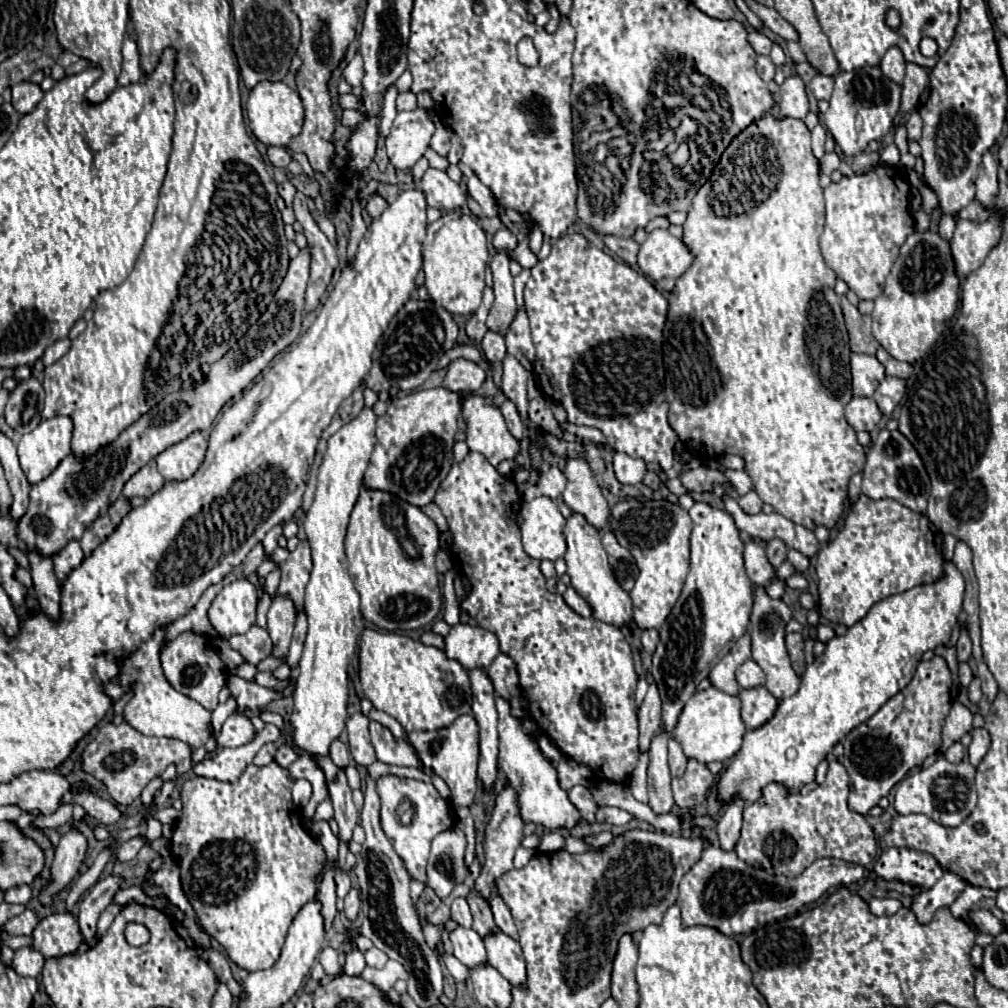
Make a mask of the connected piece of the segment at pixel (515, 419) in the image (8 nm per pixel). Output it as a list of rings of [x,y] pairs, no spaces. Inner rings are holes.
[[[506,399],[506,401],[500,405],[500,411],[502,411],[504,419],[506,419],[508,431],[510,431],[518,441],[522,441],[522,439],[524,439],[524,427],[522,427],[522,421],[520,421],[520,415],[518,415],[514,403]]]

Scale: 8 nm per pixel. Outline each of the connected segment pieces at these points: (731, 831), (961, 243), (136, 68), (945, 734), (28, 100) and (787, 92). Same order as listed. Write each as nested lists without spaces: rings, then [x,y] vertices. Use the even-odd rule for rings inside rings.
[[[734,797],[730,807],[726,809],[726,813],[718,819],[718,837],[720,837],[720,847],[724,851],[734,849],[738,835],[740,835],[740,827],[742,827],[742,809],[744,809],[746,801],[742,797]]]
[[[990,217],[986,223],[958,219],[954,237],[950,241],[950,249],[954,257],[956,275],[960,279],[964,279],[982,265],[988,251],[998,243],[1000,233],[1002,227],[998,217]]]
[[[126,35],[124,47],[122,47],[122,73],[118,77],[118,85],[130,85],[142,77],[140,69],[140,53],[136,41]]]
[[[952,707],[944,727],[942,727],[942,747],[940,751],[944,753],[952,743],[960,741],[960,737],[964,733],[968,733],[972,729],[972,713],[966,707]]]
[[[22,81],[12,87],[12,105],[18,113],[30,113],[42,101],[42,89],[36,83]]]
[[[798,75],[788,77],[780,85],[780,115],[782,117],[796,117],[804,119],[808,113],[808,97],[804,81]]]

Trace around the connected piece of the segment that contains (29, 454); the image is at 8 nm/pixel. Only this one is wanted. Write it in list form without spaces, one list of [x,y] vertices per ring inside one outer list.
[[[62,415],[44,419],[32,433],[22,435],[18,443],[18,457],[32,485],[48,477],[70,453],[70,439],[72,419]]]

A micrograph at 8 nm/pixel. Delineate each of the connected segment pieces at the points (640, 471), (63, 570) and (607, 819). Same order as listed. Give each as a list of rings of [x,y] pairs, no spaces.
[[[614,453],[614,473],[620,483],[636,485],[646,475],[646,463],[642,459],[630,457],[626,453]]]
[[[70,541],[58,555],[52,557],[54,573],[56,573],[56,579],[58,579],[60,587],[66,581],[66,577],[70,575],[70,571],[74,571],[76,567],[82,565],[82,559],[84,559],[84,553],[82,553],[78,541]]]
[[[600,807],[596,813],[596,819],[598,819],[598,823],[610,823],[610,825],[626,823],[628,825],[634,819],[634,815],[624,809],[618,809],[618,807]]]

